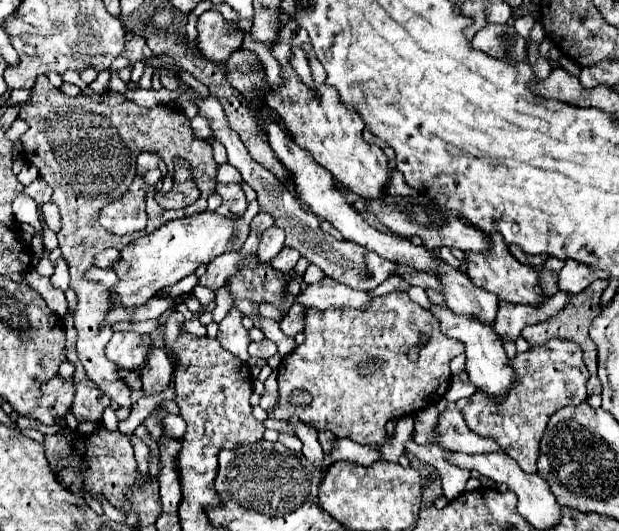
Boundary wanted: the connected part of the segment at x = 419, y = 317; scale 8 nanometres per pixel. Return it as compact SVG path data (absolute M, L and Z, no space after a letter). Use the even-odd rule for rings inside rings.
M389 292L373 300L369 310L351 308L329 308L329 310L307 310L305 314L305 342L289 354L279 366L279 402L269 414L275 420L289 420L289 416L299 416L301 422L315 426L317 430L329 430L337 438L349 438L357 444L379 448L385 442L385 424L407 414L417 414L419 410L437 404L451 384L449 360L463 354L461 342L441 334L437 318L415 304L407 292ZM421 348L419 358L413 362L409 350ZM293 388L307 388L311 394L309 406L293 408L289 404L289 394Z

